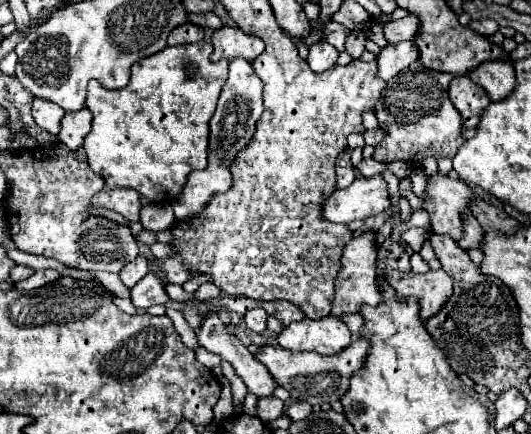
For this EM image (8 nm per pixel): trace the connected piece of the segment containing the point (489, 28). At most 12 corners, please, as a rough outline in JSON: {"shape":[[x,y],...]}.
{"shape":[[490,18],[472,20],[470,28],[482,36],[494,34],[500,26]]}

